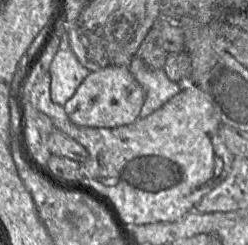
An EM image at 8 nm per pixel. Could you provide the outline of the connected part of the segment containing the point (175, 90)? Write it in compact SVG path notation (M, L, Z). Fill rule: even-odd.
M137 55L132 59L129 70L145 92L145 101L139 115L141 119L151 115L180 93L180 85L168 78L164 68L152 69Z

